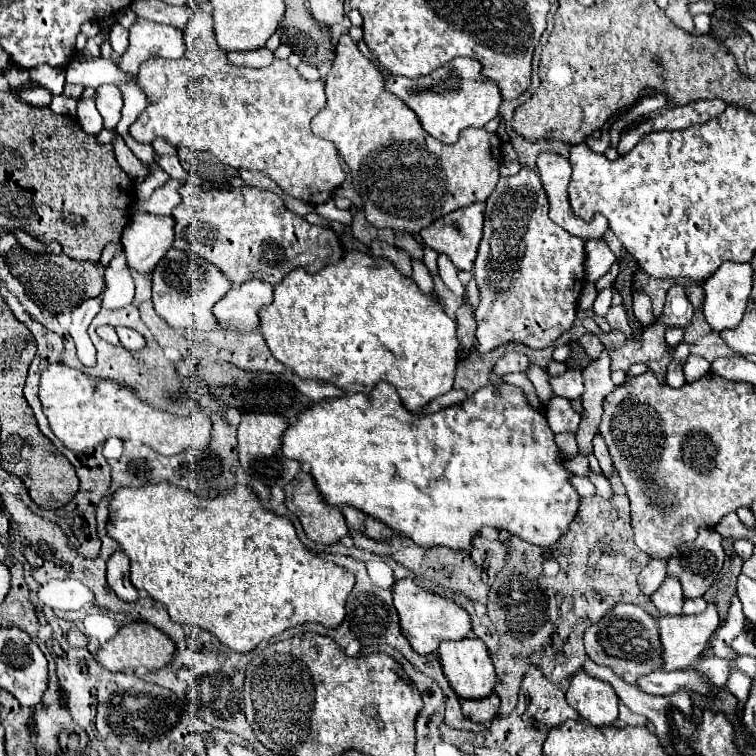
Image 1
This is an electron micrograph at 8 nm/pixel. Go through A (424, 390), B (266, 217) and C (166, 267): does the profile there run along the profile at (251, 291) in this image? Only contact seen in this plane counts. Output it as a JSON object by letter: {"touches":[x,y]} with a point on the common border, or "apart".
{"A":{"touches":[266,304]},"B":{"touches":[253,279]},"C":{"touches":[217,302]}}

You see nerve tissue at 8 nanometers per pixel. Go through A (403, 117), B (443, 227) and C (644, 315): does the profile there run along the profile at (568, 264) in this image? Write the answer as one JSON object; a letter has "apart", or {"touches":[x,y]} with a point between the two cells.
{"A":{"touches":[493,189]},"B":{"touches":[481,236]},"C":"apart"}

